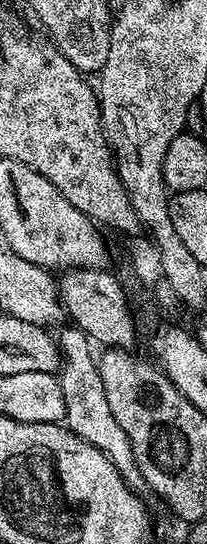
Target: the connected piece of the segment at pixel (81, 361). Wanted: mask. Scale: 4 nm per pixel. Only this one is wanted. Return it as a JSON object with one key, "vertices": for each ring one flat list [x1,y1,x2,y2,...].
{"vertices":[[75,325,67,326,61,326,59,328,61,331,58,331,62,360,58,378,62,387,62,396,65,398,66,425,75,435,82,437,102,453,106,453,108,460,118,468,129,487,139,488,142,483,140,470,136,468,136,458,122,425,118,425,118,421,114,421,114,413,110,413,110,401,106,401,106,389,102,385,100,365,97,356,95,354,92,356,93,344]]}

